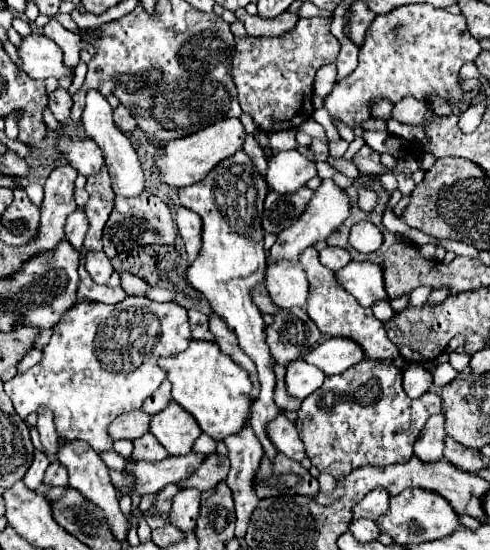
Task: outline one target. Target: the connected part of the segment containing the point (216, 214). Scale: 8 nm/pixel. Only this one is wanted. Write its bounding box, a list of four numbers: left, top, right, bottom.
[179,151,281,459]

